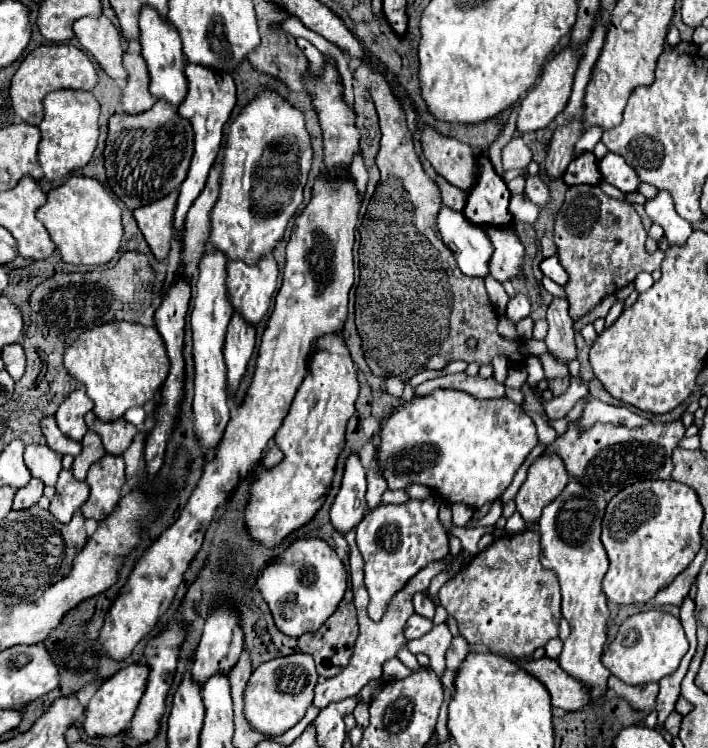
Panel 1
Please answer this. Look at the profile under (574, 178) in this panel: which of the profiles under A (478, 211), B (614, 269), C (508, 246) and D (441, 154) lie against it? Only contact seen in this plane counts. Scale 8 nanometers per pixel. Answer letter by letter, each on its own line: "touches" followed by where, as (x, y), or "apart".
A: apart
B: touches (585, 184)
C: apart
D: apart

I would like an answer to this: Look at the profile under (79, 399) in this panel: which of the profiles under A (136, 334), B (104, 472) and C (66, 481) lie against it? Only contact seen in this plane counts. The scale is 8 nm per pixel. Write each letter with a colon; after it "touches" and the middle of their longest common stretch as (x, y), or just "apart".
A: touches (87, 395)
B: apart
C: apart

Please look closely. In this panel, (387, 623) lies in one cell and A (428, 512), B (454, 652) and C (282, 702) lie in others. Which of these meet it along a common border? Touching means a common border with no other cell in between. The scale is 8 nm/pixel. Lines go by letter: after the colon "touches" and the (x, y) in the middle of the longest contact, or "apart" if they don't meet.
A: touches (396, 592)
B: apart
C: touches (313, 691)

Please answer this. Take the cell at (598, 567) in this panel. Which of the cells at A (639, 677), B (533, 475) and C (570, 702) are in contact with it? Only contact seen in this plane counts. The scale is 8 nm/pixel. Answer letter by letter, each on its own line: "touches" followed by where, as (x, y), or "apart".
A: touches (602, 661)
B: touches (552, 500)
C: touches (575, 678)

